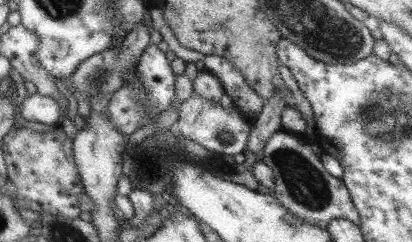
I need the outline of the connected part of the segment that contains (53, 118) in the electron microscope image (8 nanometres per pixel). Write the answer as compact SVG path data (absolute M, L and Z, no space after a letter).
M42 93L28 95L19 104L19 115L27 121L37 121L45 125L60 125L62 104L55 98Z

